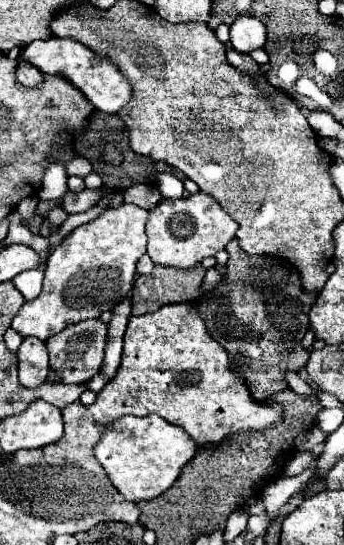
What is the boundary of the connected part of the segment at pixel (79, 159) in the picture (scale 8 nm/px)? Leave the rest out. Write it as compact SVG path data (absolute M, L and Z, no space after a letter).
M75 154L74 160L70 160L70 164L68 164L68 174L72 174L72 176L76 174L76 176L84 178L90 172L92 172L92 164L88 162L88 159L79 154Z

